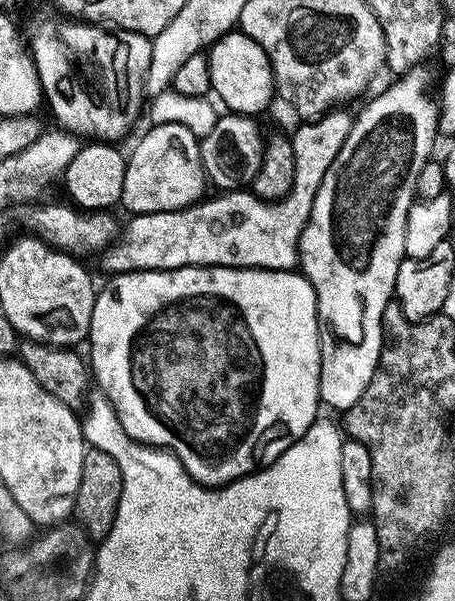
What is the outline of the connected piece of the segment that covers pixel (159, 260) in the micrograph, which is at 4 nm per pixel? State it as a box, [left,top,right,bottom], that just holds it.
[101,109,353,275]

